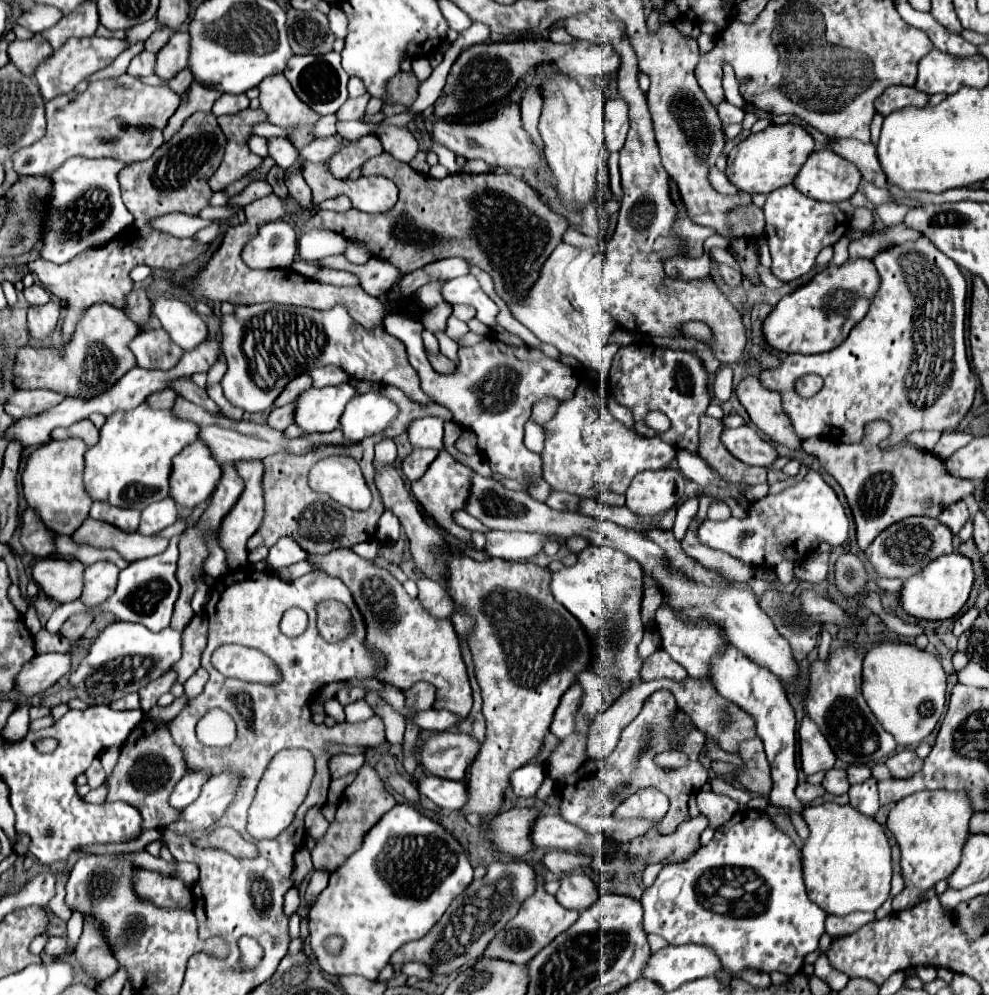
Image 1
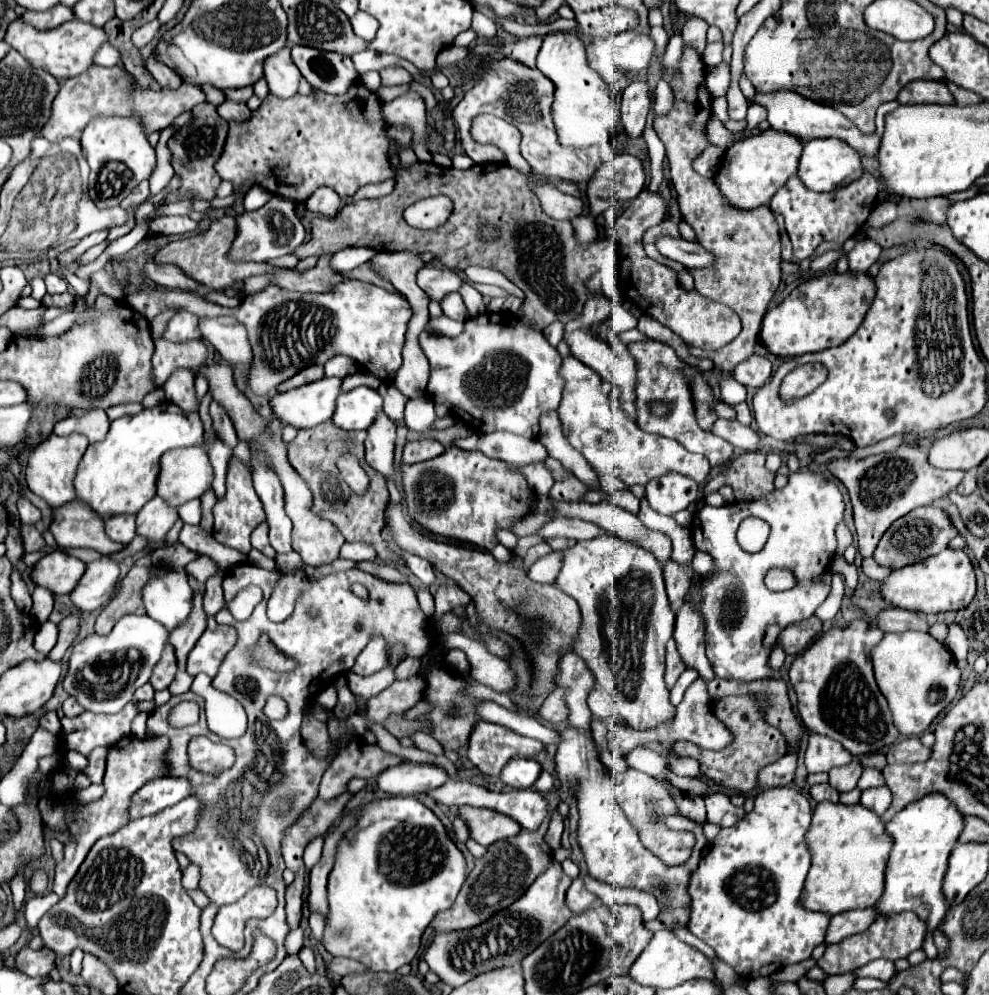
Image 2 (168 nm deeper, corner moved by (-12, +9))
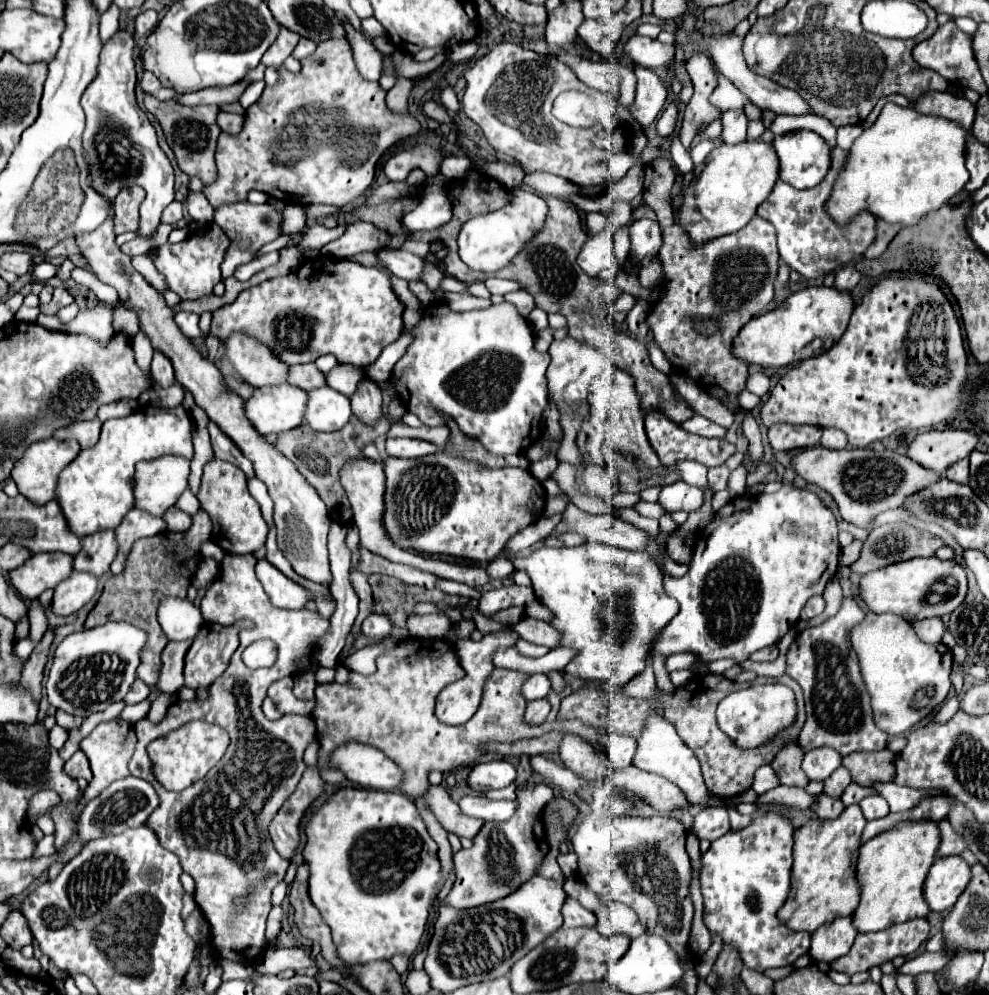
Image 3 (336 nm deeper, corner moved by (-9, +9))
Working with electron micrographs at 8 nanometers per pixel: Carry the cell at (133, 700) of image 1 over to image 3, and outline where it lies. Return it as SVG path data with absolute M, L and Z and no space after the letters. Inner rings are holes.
M134 680L134 684L132 684L132 688L130 688L130 692L126 694L126 698L124 698L124 702L126 704L138 704L138 702L142 702L142 700L146 700L148 698L148 694L150 694L150 688L142 682L142 680Z

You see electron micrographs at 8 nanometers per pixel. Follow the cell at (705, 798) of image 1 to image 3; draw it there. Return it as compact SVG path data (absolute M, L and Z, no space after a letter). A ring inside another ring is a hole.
M704 808L694 818L694 832L702 840L716 840L730 832L730 818L724 808Z

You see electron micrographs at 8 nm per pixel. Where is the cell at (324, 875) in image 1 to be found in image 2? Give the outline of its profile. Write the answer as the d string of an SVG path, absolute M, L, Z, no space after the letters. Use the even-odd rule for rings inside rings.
M311 914L309 916L309 926L311 926L311 932L315 936L315 940L323 942L323 930L325 930L325 920L321 914Z

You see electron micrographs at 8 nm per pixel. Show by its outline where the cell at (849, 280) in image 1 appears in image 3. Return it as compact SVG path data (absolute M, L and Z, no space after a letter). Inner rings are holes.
M808 286L788 296L778 308L752 318L736 336L732 354L744 358L748 364L760 366L788 366L832 348L846 332L854 310L852 294L840 294L836 288Z

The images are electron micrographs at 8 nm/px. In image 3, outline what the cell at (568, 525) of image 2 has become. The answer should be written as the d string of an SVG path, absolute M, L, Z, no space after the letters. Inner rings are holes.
M570 504L562 516L568 530L586 536L588 542L604 542L624 550L644 550L648 532L612 516L612 514L586 514Z

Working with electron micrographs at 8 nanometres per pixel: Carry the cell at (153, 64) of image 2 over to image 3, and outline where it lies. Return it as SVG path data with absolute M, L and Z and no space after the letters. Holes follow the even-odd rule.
M144 72L140 84L142 84L142 90L144 90L144 92L148 92L148 94L160 98L160 100L170 100L170 98L174 98L174 90L166 90L152 72Z

